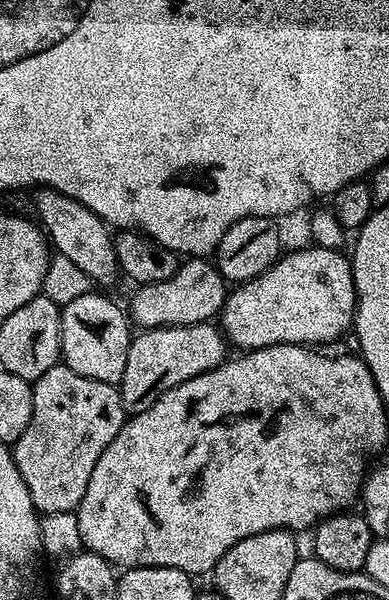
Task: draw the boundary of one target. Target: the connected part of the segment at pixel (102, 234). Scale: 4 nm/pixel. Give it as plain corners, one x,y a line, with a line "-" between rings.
38,187
32,196
33,208
38,216
36,219
56,255
75,262
75,266
79,266
79,270
83,270
83,274
87,274
94,285
115,283
117,276
119,277
119,265
110,225
75,198
67,198
67,194
54,188

